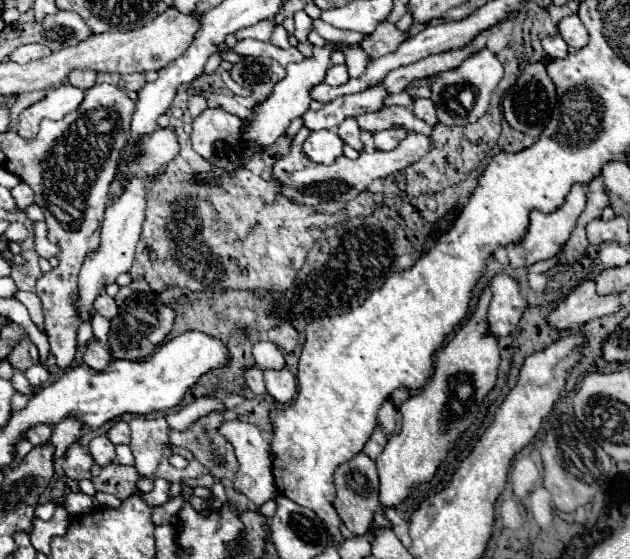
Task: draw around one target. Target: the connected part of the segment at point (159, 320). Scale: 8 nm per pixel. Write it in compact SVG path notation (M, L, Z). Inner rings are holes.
M144 279L132 281L126 287L120 287L120 291L116 295L116 303L120 307L120 313L116 319L110 321L110 325L112 325L110 335L108 335L110 357L138 361L138 359L152 355L154 349L170 333L172 323L174 323L174 311L156 299L156 293L148 287L148 283Z

